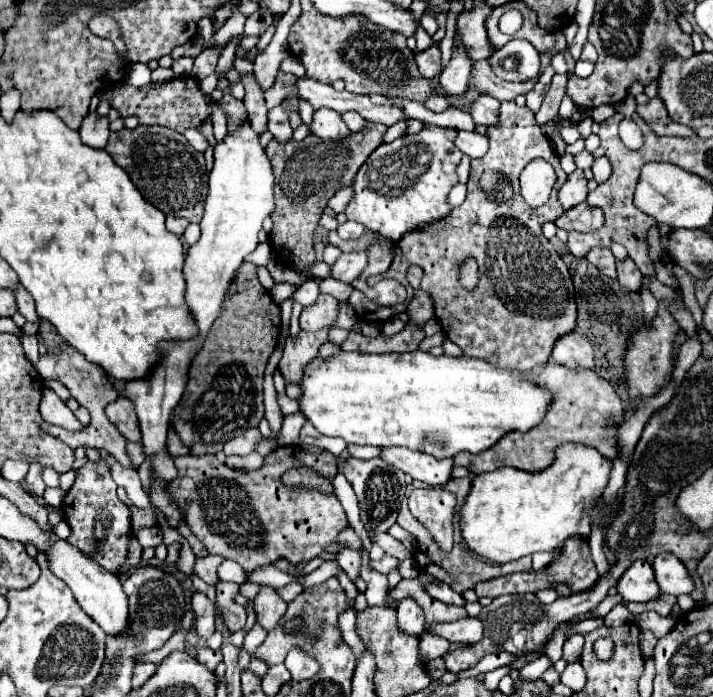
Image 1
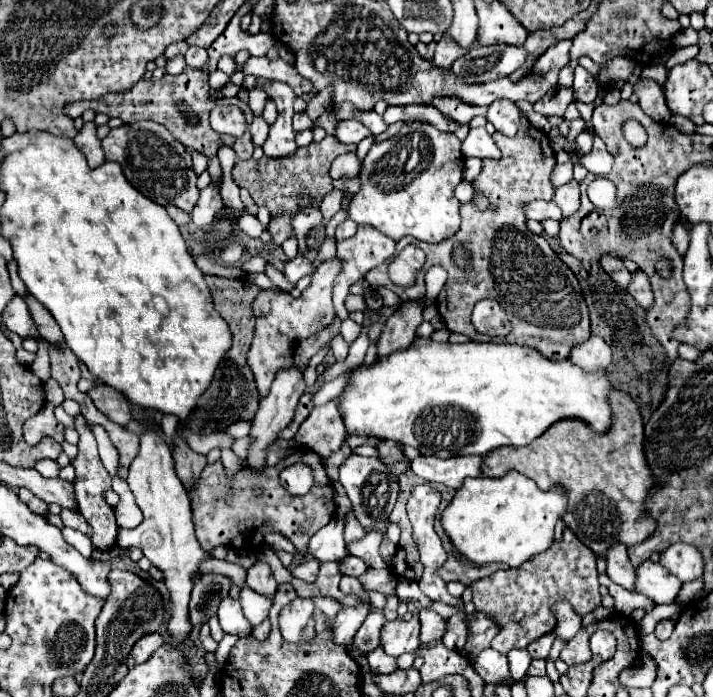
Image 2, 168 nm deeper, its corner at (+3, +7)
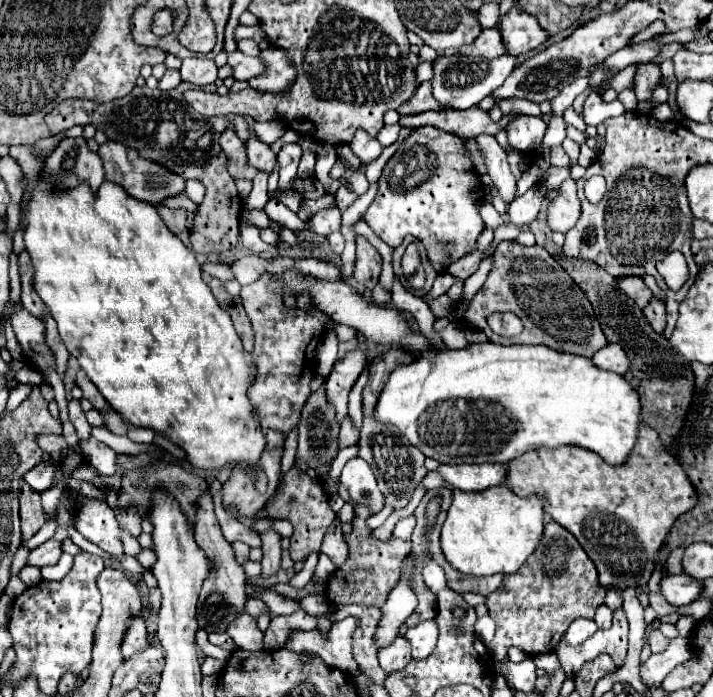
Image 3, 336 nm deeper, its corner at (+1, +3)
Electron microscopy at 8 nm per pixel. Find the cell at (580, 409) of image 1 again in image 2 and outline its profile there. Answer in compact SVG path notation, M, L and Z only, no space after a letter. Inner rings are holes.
M611 391L611 405L613 405L613 425L607 433L597 435L587 425L575 419L559 421L539 439L535 439L527 447L501 447L491 451L483 457L483 477L503 477L509 471L523 473L531 477L539 489L549 491L551 487L561 487L567 493L567 513L563 513L565 525L597 555L607 557L607 549L615 543L631 547L639 541L645 541L655 531L655 519L643 513L643 501L647 501L647 493L651 493L651 469L647 469L647 461L643 457L643 419L637 403L623 391Z

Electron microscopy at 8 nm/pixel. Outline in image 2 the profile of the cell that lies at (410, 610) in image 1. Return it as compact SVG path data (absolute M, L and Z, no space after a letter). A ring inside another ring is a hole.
M419 619L387 621L381 629L381 647L391 657L413 653L419 647Z

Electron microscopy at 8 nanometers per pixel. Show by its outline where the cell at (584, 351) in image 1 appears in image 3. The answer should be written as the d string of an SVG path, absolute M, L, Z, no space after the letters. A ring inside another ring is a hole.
M607 343L603 349L599 349L591 361L599 367L599 369L605 369L605 371L613 371L613 373L619 373L623 375L629 367L629 359L625 357L625 351L621 349L621 345L617 343Z

